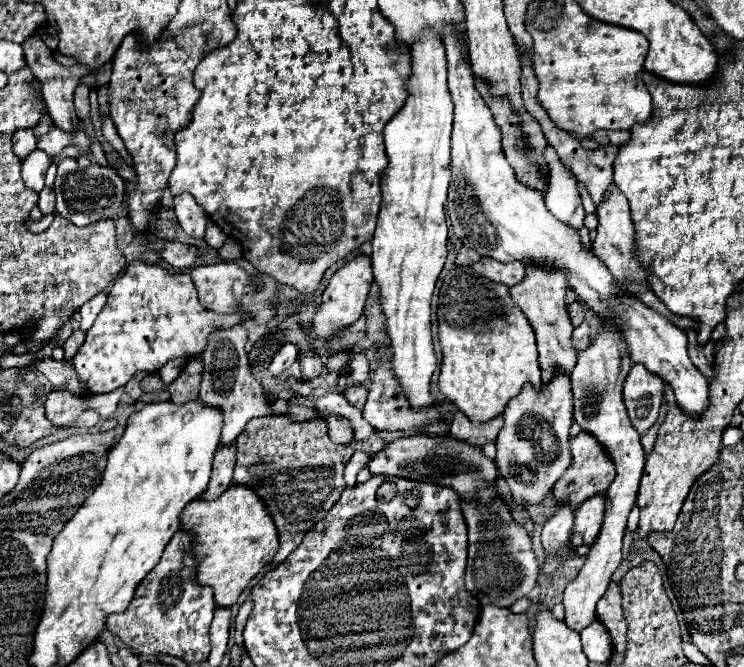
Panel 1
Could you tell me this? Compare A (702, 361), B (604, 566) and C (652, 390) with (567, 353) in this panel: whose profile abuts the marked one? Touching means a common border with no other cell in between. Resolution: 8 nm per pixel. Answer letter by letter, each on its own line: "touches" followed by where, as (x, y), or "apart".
A: apart
B: touches (575, 364)
C: apart

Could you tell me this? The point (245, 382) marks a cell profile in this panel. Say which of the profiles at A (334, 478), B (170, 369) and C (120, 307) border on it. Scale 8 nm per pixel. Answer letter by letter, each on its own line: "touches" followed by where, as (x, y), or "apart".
A: touches (247, 423)
B: apart
C: touches (212, 331)

